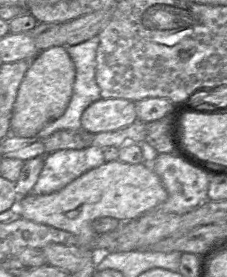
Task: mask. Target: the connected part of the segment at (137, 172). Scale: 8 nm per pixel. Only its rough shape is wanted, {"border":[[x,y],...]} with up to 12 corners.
{"border":[[105,162],[63,189],[30,193],[16,217],[77,236],[166,201],[150,164]]}

